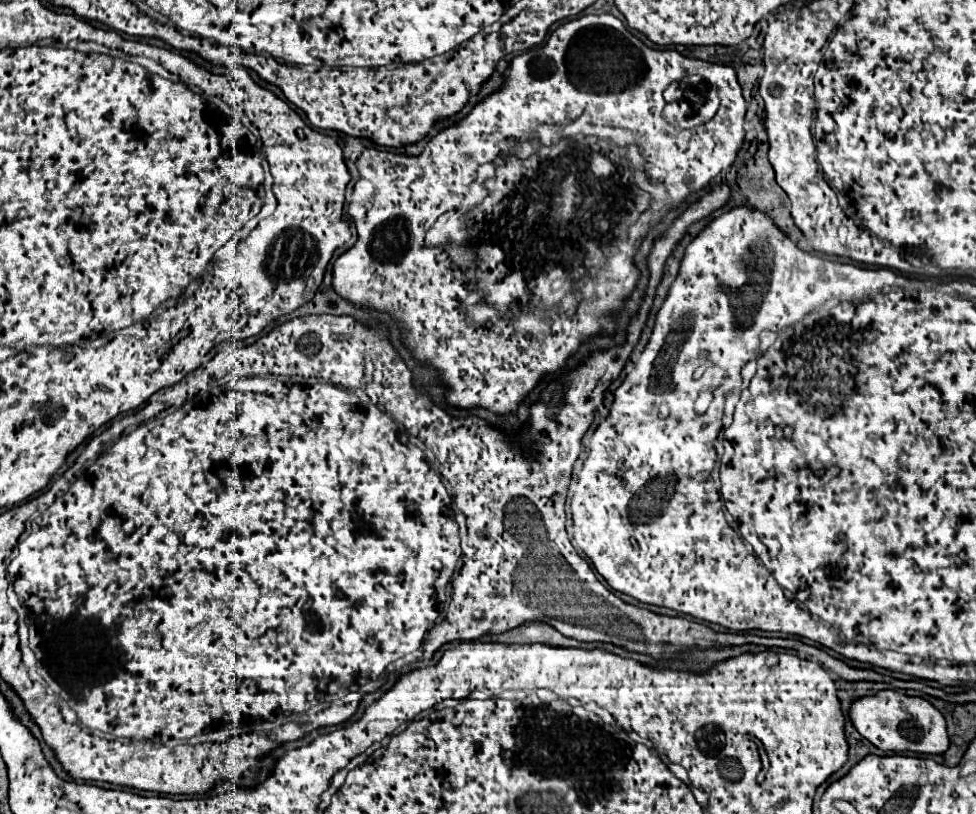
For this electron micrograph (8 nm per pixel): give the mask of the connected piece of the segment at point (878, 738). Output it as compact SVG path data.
M883 690L875 696L865 696L853 702L851 720L857 732L883 752L945 754L949 748L949 736L943 714L923 698L911 698L901 692Z

